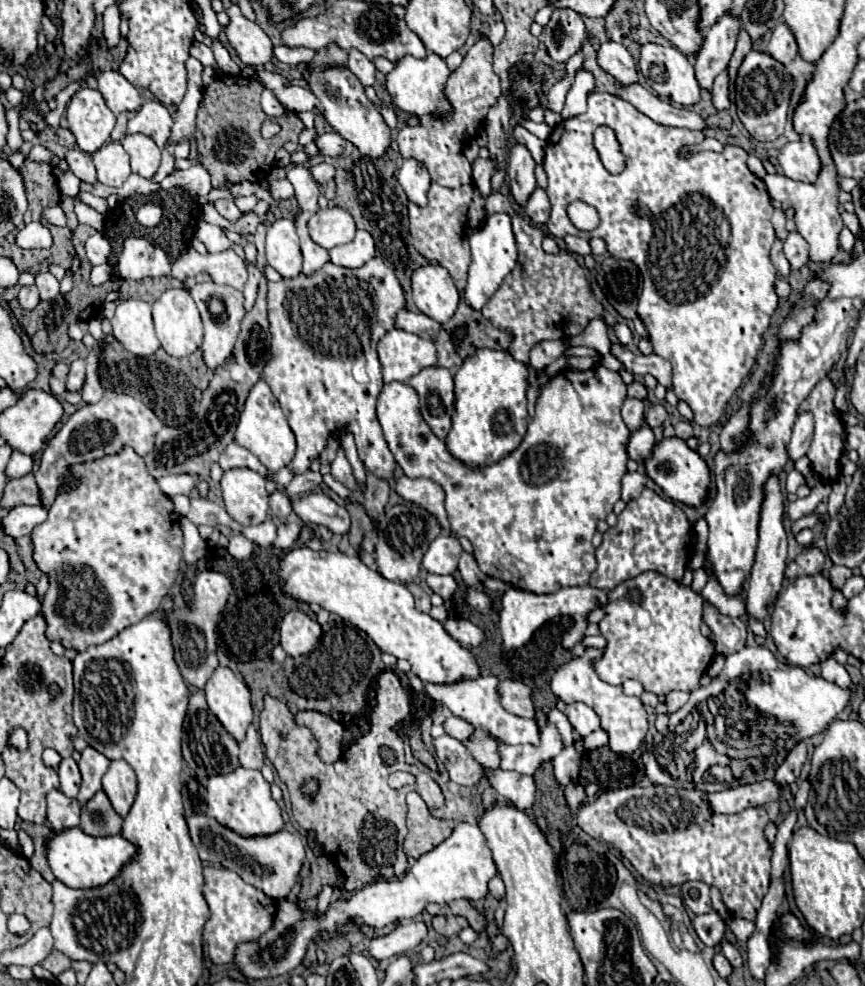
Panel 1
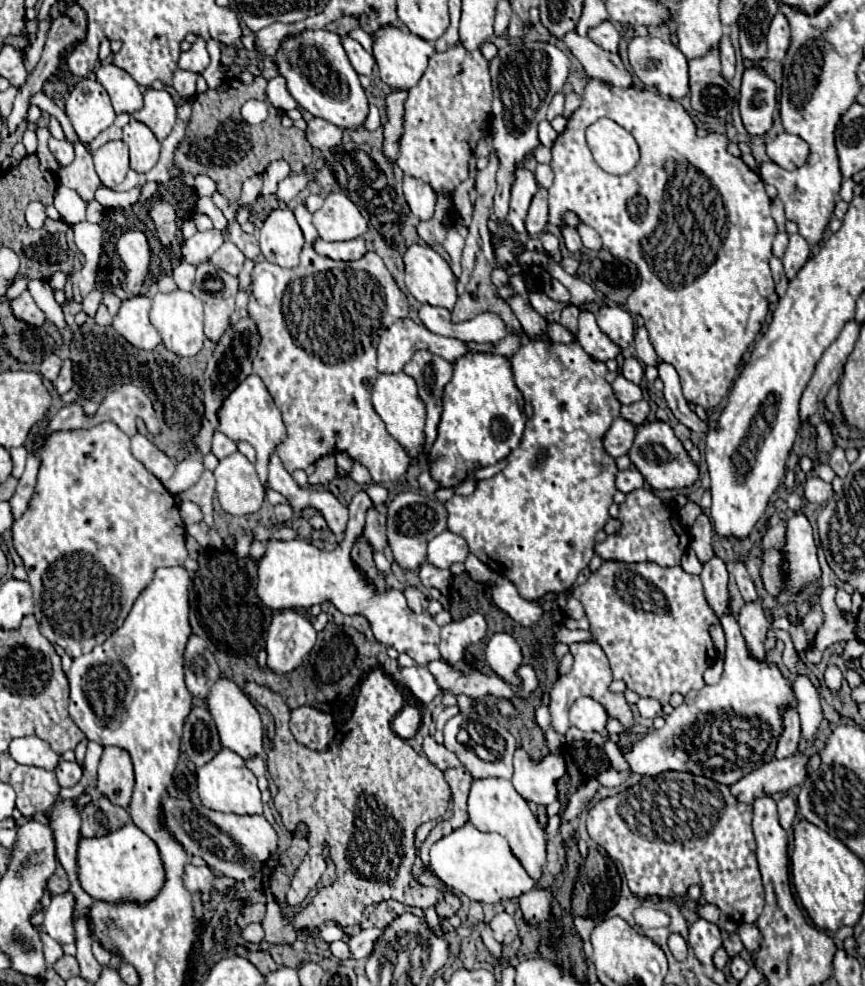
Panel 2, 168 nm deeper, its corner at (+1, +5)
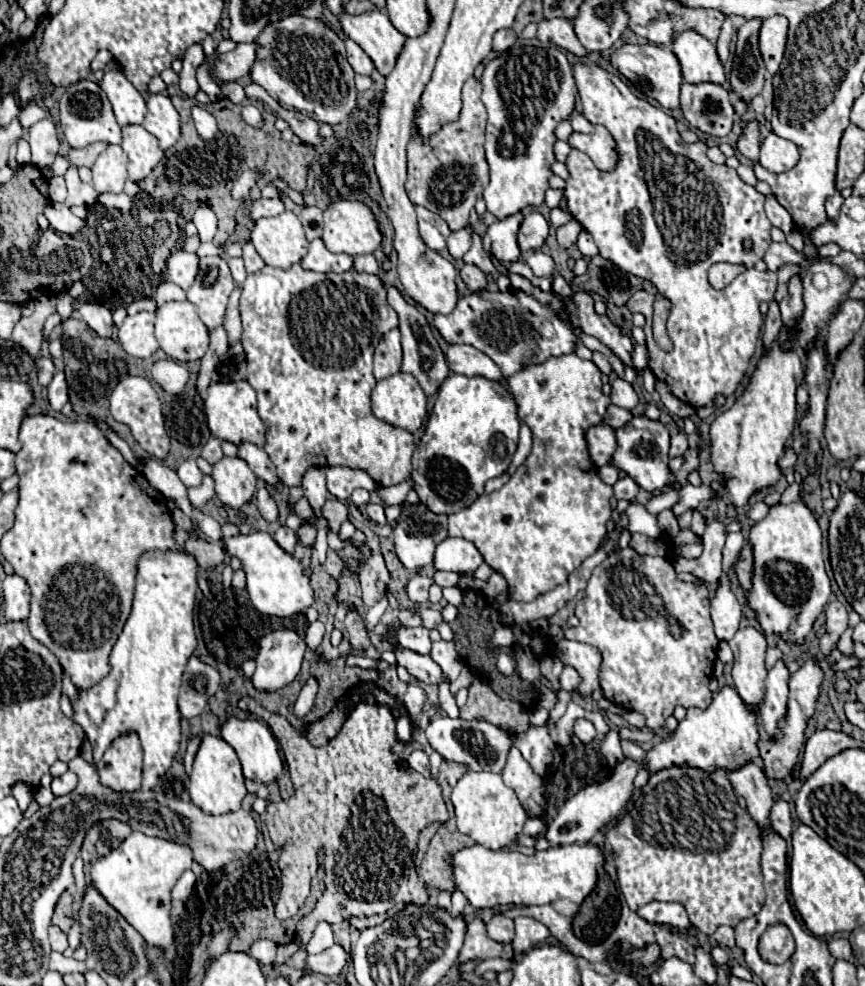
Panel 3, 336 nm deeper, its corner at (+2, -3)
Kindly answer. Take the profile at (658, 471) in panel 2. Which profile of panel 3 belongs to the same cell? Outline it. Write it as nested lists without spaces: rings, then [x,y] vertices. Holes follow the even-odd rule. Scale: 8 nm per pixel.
[[[645,415],[633,417],[623,429],[615,431],[617,451],[613,455],[613,465],[625,471],[639,487],[649,493],[665,491],[675,483],[675,473],[669,471],[669,431],[663,423],[651,421]]]

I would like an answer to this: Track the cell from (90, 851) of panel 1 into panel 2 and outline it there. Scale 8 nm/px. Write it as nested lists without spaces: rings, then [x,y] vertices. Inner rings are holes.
[[[132,821],[116,833],[108,833],[104,837],[94,839],[80,839],[78,865],[80,885],[84,885],[84,891],[92,895],[96,901],[106,903],[146,905],[160,893],[166,881],[164,863],[156,843]]]

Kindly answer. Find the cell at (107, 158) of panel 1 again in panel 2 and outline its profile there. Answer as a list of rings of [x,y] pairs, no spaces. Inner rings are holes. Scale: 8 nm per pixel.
[[[110,141],[102,145],[94,153],[94,165],[96,173],[102,181],[102,185],[114,189],[126,179],[128,173],[128,147],[122,141]]]

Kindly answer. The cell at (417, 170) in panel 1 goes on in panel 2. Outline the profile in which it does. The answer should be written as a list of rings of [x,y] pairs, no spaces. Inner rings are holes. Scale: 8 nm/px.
[[[404,177],[404,197],[418,221],[428,221],[434,215],[436,193],[424,181],[416,181],[414,177]]]

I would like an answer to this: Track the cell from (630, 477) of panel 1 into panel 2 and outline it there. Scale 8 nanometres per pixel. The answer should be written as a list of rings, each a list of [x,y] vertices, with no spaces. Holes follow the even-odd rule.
[[[628,467],[628,469],[624,469],[624,471],[620,471],[620,473],[616,475],[616,487],[618,487],[622,493],[636,491],[636,489],[644,487],[644,477],[640,475],[638,469]]]

